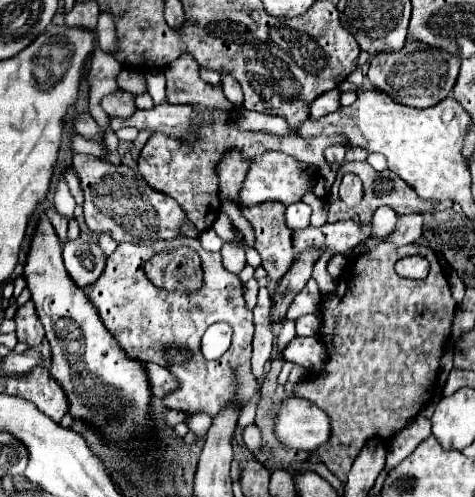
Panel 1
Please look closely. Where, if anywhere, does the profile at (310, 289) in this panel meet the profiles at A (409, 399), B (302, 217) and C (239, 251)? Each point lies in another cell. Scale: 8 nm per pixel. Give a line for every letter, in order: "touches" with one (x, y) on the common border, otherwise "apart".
A: touches (320, 305)
B: apart
C: apart

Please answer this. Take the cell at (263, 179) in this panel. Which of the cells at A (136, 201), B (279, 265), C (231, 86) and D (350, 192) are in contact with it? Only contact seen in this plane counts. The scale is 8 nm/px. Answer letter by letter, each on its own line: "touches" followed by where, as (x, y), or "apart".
A: apart
B: touches (265, 201)
C: apart
D: apart

